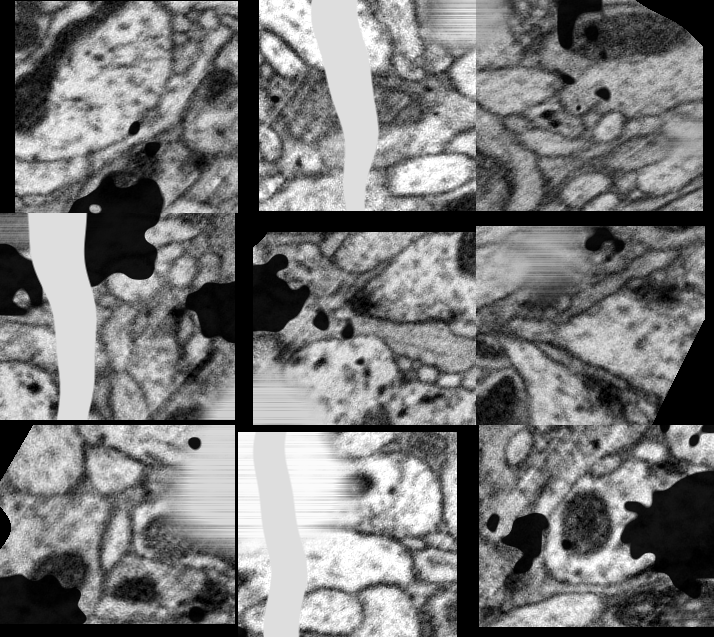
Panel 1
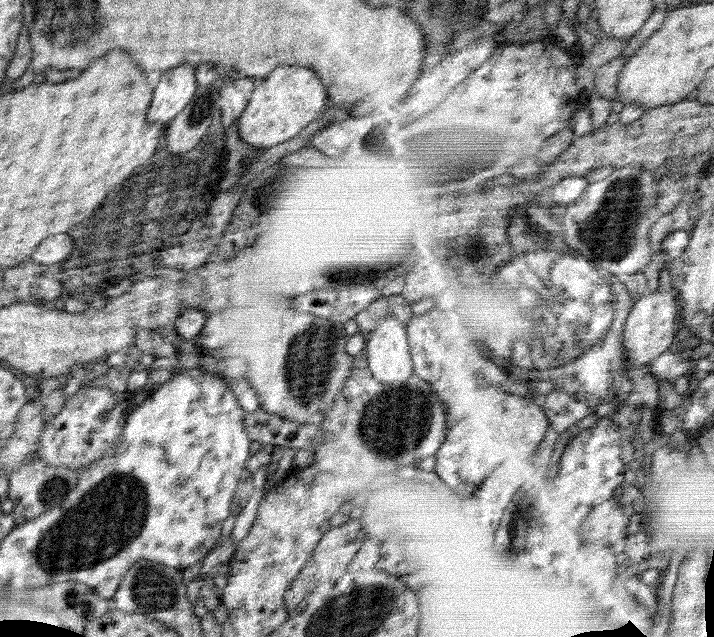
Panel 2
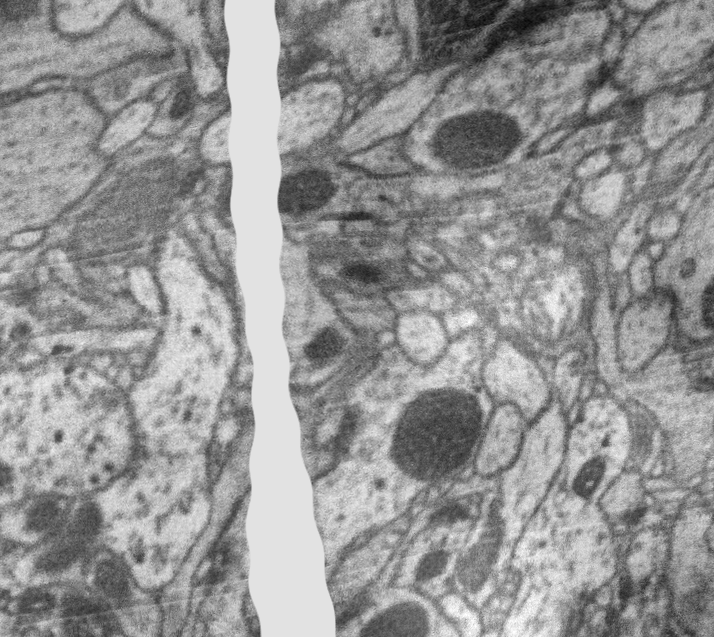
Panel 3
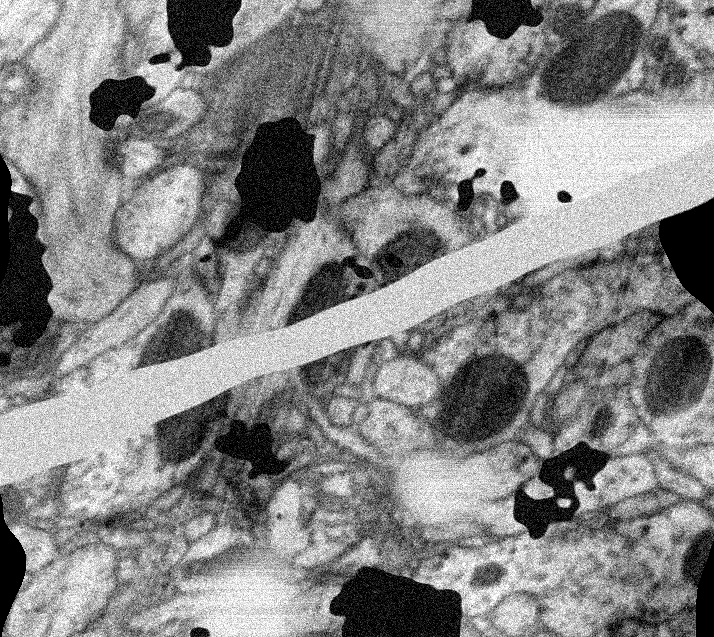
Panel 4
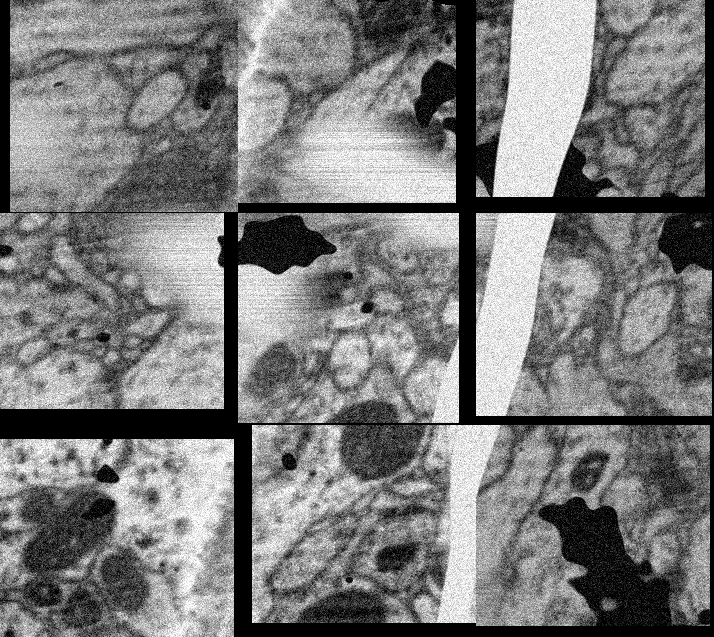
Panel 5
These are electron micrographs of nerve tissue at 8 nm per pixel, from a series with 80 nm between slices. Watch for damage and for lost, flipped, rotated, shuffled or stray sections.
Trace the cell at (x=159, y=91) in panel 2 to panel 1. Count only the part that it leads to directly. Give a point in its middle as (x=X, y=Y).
(x=440, y=173)

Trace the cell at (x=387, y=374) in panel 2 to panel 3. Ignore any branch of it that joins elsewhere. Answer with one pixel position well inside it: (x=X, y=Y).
(x=421, y=336)

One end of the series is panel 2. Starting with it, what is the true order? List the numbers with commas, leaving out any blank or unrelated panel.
2, 4, 5, 3, 1

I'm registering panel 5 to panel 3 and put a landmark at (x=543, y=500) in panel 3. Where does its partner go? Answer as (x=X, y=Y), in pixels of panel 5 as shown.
(x=537, y=500)

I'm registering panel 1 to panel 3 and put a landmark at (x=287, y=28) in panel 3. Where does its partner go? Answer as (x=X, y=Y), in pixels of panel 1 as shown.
(x=558, y=332)

